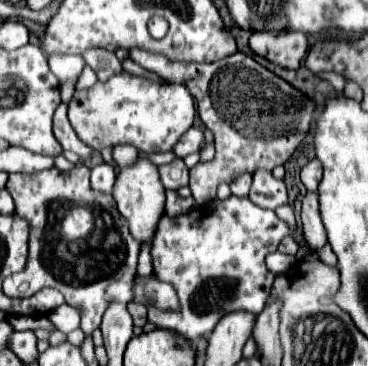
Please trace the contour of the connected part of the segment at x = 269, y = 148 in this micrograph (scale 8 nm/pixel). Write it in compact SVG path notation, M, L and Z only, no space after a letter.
M139 48L129 50L129 56L133 62L159 74L167 82L183 84L197 102L201 122L215 136L217 152L213 160L199 162L191 168L189 188L199 206L215 198L221 182L241 174L253 174L259 168L273 170L275 166L285 164L311 128L315 102L243 52L235 52L211 64L171 62Z

